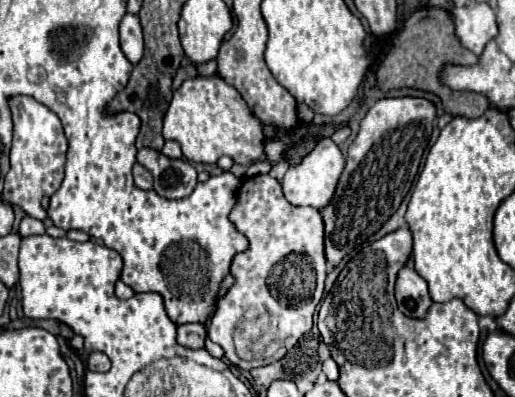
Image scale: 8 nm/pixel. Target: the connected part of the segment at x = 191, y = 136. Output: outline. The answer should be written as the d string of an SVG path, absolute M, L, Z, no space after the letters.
M216 74L208 78L196 76L182 82L164 116L164 138L176 140L182 146L182 154L192 162L216 164L218 158L226 154L236 164L250 166L264 156L262 122L250 112L240 92Z

